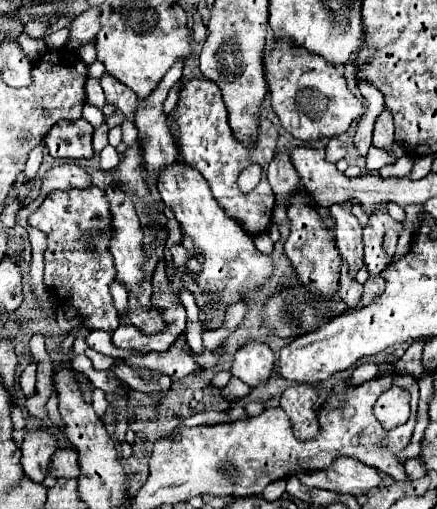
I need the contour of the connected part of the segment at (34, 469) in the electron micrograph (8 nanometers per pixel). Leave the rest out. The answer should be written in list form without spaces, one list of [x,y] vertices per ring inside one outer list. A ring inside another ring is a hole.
[[[47,430],[25,432],[25,440],[21,444],[21,466],[27,478],[41,484],[51,468],[51,456],[57,450],[55,436]]]

